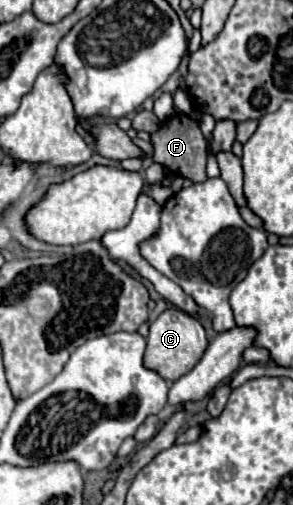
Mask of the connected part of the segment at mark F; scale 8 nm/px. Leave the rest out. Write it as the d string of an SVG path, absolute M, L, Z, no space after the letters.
M175 114L169 118L169 122L163 122L161 128L151 134L151 144L153 144L153 162L161 164L175 176L183 176L193 182L207 180L205 174L207 142L199 130L199 122L195 122L187 114Z

